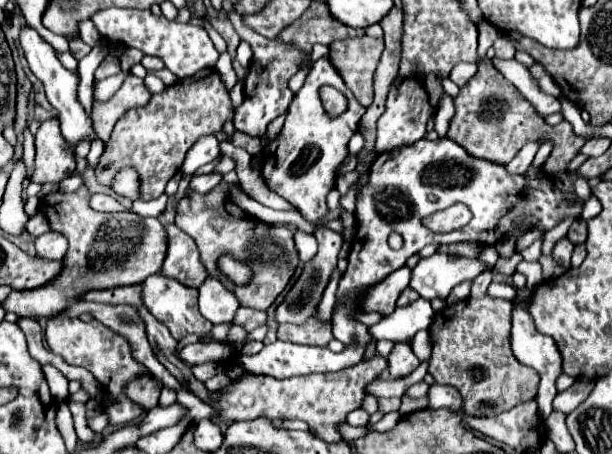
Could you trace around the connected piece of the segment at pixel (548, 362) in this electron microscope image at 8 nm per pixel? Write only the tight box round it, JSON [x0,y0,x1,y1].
[511,308,561,418]

